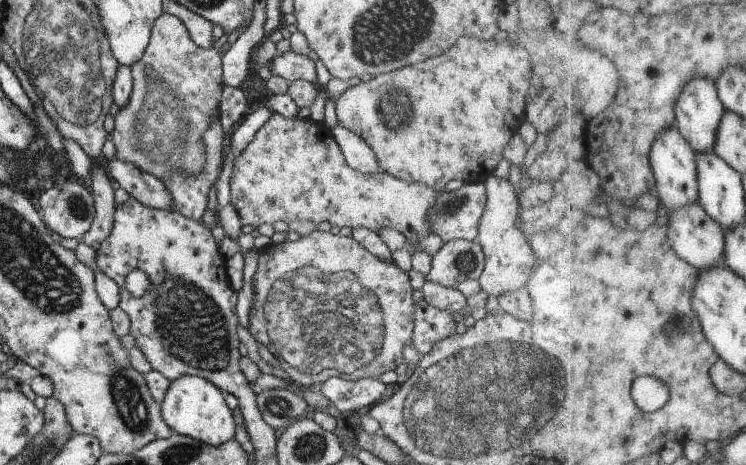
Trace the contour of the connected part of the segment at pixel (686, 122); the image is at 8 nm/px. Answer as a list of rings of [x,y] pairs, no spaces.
[[[695,78],[691,80],[675,106],[677,126],[683,134],[683,138],[688,140],[689,144],[696,152],[707,154],[707,152],[714,152],[715,142],[717,138],[717,128],[720,126],[721,118],[725,114],[725,105],[721,102],[718,92],[717,81],[713,78]]]

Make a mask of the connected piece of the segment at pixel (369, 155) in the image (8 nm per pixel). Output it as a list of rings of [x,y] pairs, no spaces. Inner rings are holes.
[[[339,124],[331,127],[329,134],[337,143],[344,164],[349,168],[361,174],[375,174],[380,171],[375,154],[360,136]]]

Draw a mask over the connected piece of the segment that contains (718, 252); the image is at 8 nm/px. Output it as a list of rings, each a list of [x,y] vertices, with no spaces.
[[[701,202],[689,204],[689,206],[681,208],[681,210],[669,210],[667,216],[669,238],[675,252],[681,258],[687,260],[691,266],[695,266],[700,271],[724,264],[726,229],[705,212]]]

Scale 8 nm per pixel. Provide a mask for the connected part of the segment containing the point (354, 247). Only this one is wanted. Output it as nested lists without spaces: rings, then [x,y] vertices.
[[[317,227],[307,235],[301,236],[295,241],[282,241],[277,244],[269,244],[259,250],[257,257],[257,268],[252,276],[253,304],[250,305],[248,318],[248,331],[255,342],[263,347],[270,348],[276,357],[283,374],[291,378],[293,382],[301,386],[312,387],[319,385],[330,377],[339,377],[343,380],[355,381],[360,378],[377,378],[387,372],[394,370],[397,364],[405,363],[402,358],[402,350],[411,345],[411,332],[413,332],[412,300],[413,289],[409,284],[406,273],[401,271],[393,262],[384,262],[368,252],[353,236],[344,237],[332,234],[326,227]]]

